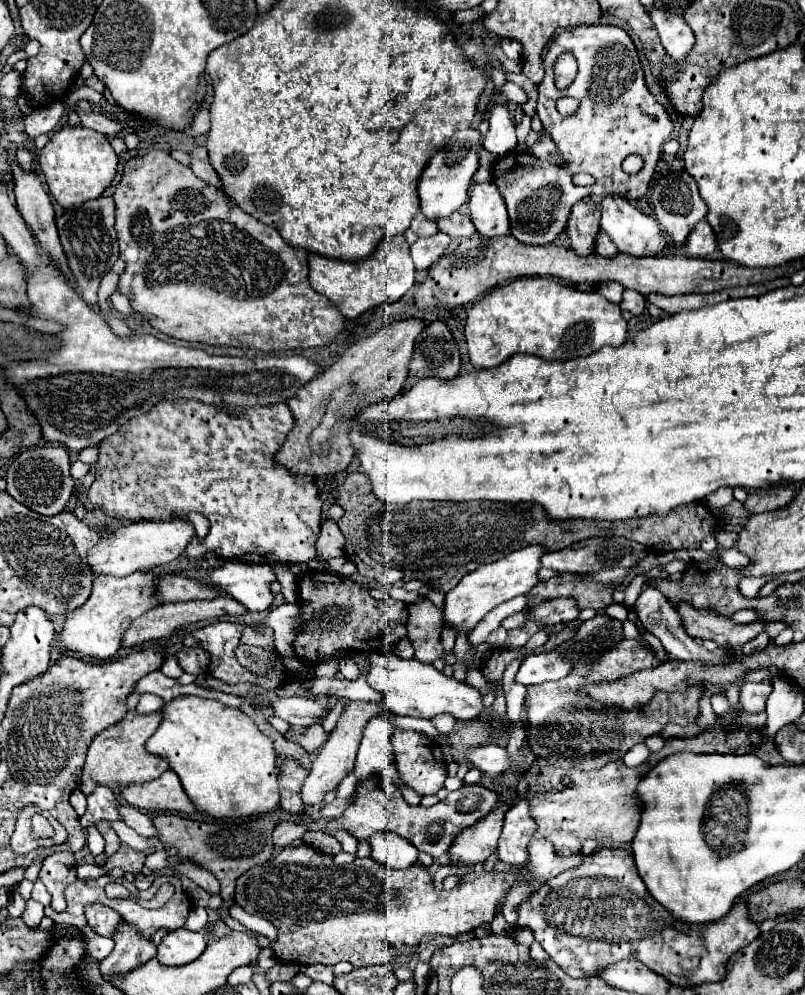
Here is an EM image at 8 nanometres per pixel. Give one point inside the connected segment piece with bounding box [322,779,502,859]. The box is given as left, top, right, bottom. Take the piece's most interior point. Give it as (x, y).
(376, 807)

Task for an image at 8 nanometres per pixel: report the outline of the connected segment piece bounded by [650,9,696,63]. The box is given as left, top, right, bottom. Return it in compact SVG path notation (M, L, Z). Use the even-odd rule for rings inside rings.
M652 9L650 17L658 29L658 35L660 35L660 41L664 45L666 53L676 63L682 63L688 57L688 53L692 51L694 41L696 41L690 25L686 25L686 21L682 17L668 15L662 9Z

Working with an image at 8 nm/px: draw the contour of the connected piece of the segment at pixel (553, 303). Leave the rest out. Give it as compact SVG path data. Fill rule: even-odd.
M528 277L506 283L506 287L496 287L482 299L478 299L468 311L464 335L468 343L468 355L476 369L490 369L504 363L514 353L530 353L548 361L566 361L574 357L584 357L598 351L604 345L620 347L626 341L628 323L622 317L620 305L608 301L598 291L578 291L574 287L562 285L546 277Z

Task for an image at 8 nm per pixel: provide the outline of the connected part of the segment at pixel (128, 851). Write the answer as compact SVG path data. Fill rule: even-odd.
M126 843L120 845L120 849L108 857L108 861L104 863L104 869L110 871L110 869L122 869L124 873L132 873L132 875L138 875L142 871L142 865L144 865L144 859L146 855L150 853L150 849L146 851L136 851L132 847L128 847Z

